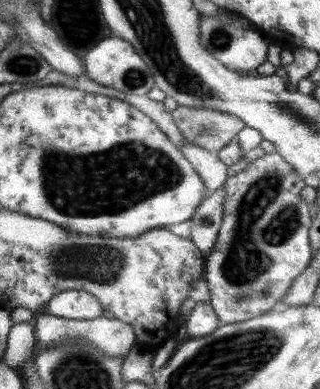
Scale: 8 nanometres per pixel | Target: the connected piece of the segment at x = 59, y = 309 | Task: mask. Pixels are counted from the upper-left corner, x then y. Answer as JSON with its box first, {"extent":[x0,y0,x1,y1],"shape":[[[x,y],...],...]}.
{"extent":[45,290,103,319],"shape":[[[84,290],[61,291],[46,304],[45,311],[66,319],[94,319],[103,311],[102,303]]]}

